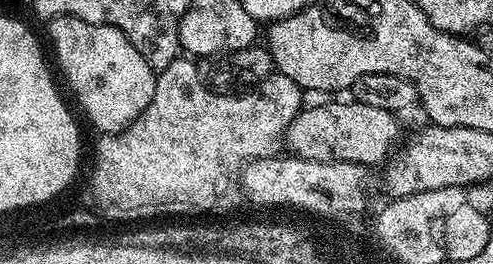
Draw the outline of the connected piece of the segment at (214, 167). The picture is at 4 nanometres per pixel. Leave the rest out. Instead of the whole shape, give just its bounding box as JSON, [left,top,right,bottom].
[91,55,303,223]

